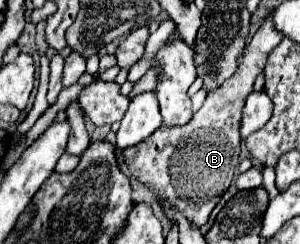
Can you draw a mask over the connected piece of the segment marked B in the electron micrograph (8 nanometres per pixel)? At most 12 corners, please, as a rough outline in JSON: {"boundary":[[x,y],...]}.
{"boundary":[[268,16],[188,124],[123,151],[198,228],[232,184],[244,100],[284,36]]}

